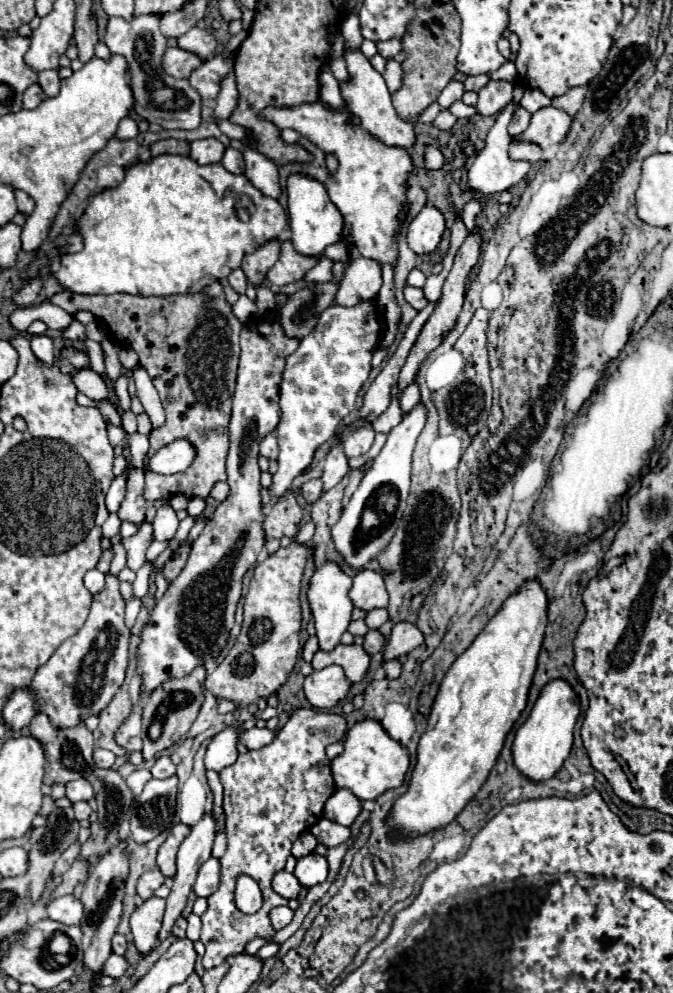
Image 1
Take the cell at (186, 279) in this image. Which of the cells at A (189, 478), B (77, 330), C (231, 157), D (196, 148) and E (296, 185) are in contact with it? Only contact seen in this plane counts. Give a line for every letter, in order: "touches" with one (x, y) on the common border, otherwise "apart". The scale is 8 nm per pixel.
A: touches (142, 295)
B: apart
C: touches (229, 170)
D: touches (200, 163)
E: touches (288, 219)

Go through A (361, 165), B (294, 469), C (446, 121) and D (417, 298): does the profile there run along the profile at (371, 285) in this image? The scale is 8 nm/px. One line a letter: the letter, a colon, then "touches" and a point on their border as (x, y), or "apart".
A: touches (369, 258)
B: touches (353, 305)
C: apart
D: apart

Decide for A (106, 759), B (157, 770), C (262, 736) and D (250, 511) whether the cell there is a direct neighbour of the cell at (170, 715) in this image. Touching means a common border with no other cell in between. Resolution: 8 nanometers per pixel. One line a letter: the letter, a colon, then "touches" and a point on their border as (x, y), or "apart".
A: apart
B: touches (160, 753)
C: apart
D: touches (173, 677)

